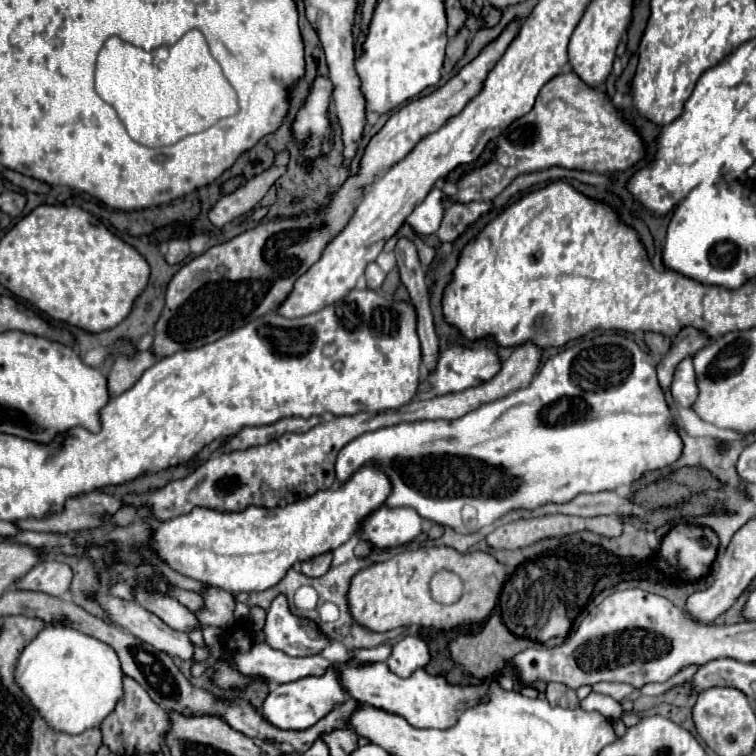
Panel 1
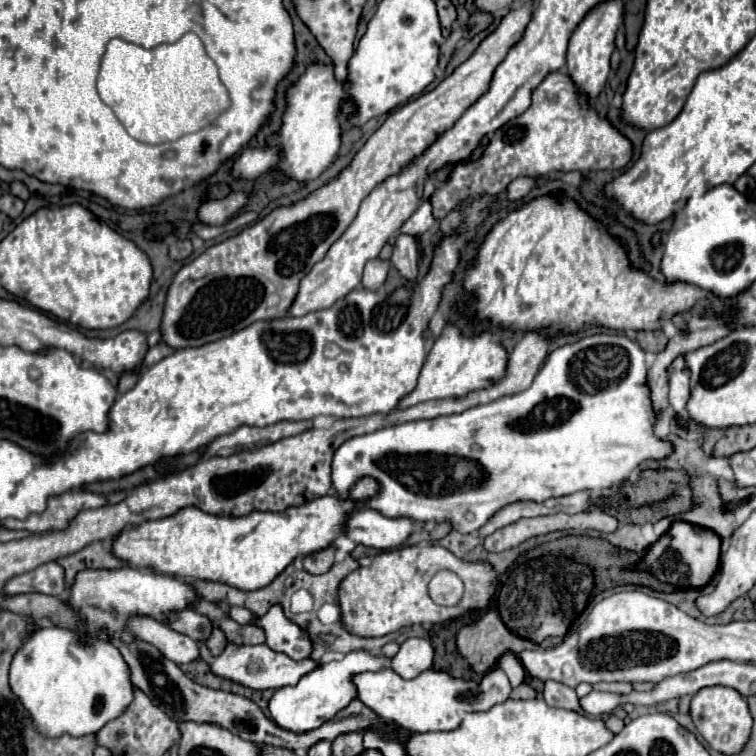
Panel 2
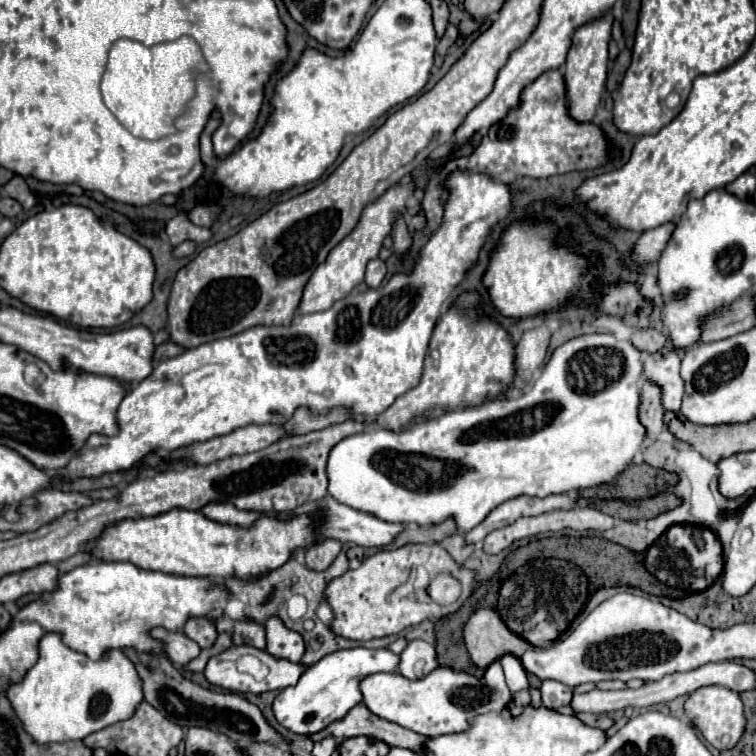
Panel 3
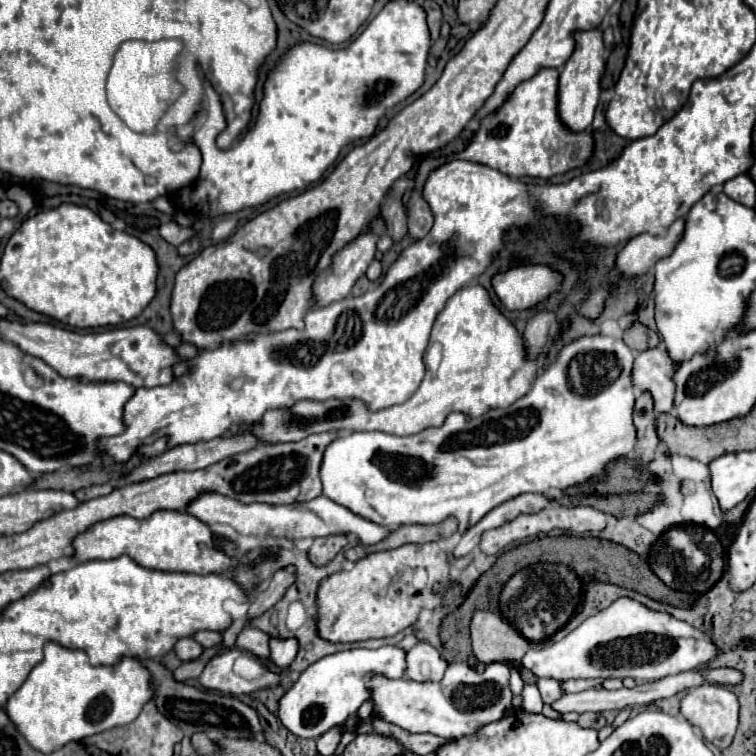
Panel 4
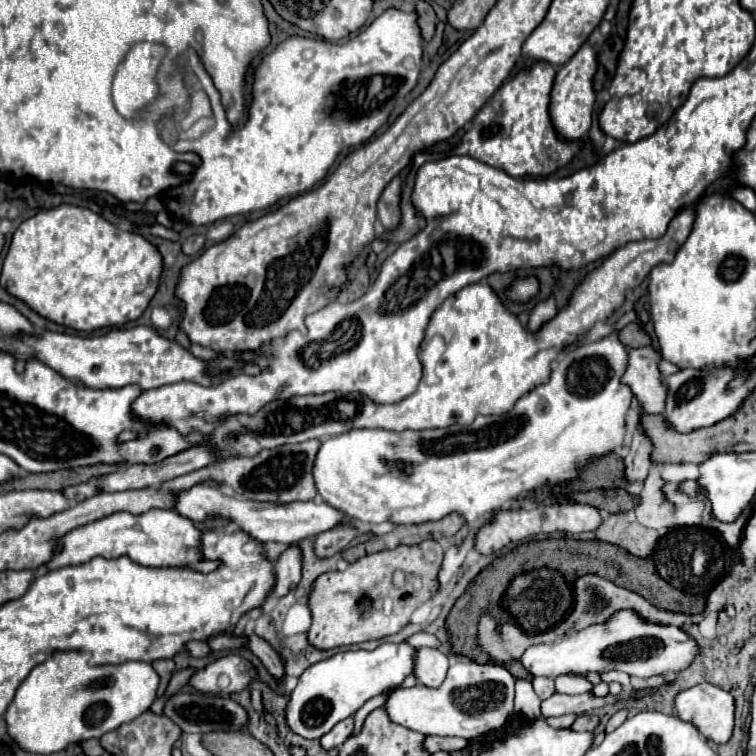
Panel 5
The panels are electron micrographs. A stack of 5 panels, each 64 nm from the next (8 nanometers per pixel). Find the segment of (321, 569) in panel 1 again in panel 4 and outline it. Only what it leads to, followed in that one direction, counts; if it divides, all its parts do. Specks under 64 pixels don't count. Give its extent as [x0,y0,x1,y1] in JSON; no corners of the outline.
[308,534,348,566]

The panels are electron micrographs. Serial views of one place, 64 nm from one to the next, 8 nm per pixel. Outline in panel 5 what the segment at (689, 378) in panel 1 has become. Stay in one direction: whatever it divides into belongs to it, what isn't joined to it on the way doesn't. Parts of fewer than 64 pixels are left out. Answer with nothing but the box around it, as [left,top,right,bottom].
[620,346,666,414]

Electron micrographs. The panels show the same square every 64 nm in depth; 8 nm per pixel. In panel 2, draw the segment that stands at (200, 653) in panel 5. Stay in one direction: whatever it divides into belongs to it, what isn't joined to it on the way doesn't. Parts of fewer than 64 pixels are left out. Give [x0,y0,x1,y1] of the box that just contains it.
[128,620,200,666]

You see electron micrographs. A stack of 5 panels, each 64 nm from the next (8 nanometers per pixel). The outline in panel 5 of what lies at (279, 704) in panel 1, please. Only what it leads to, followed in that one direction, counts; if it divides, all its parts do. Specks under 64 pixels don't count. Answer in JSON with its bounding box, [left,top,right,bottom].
[286,640,416,738]

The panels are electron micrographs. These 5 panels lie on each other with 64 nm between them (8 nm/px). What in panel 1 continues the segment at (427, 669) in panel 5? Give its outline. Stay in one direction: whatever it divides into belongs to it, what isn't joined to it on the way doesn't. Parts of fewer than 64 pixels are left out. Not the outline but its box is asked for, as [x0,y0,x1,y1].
[388,636,430,678]

